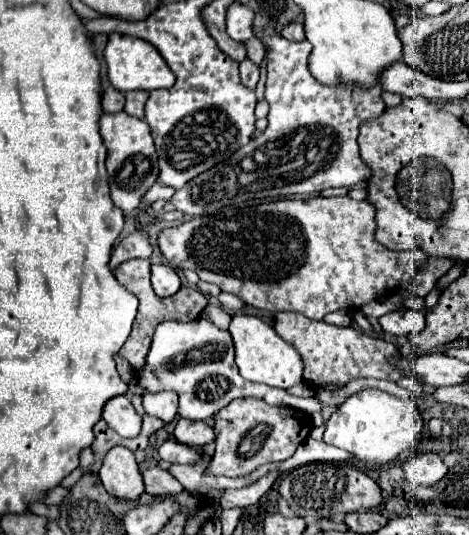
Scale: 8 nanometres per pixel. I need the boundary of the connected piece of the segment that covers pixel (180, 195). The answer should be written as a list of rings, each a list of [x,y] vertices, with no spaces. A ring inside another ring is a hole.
[[[259,36],[267,46],[267,84],[265,84],[265,100],[269,102],[269,126],[259,136],[253,136],[251,142],[239,148],[227,162],[213,166],[211,170],[199,174],[187,186],[175,192],[171,198],[173,206],[183,214],[195,218],[203,214],[215,214],[229,204],[247,202],[253,198],[279,198],[291,194],[319,194],[321,190],[333,186],[353,188],[359,182],[367,182],[371,178],[371,168],[361,160],[357,134],[359,124],[363,120],[371,120],[385,110],[381,100],[381,88],[373,86],[371,90],[347,90],[347,86],[321,86],[311,78],[309,72],[309,54],[311,44],[291,42],[283,36]]]

